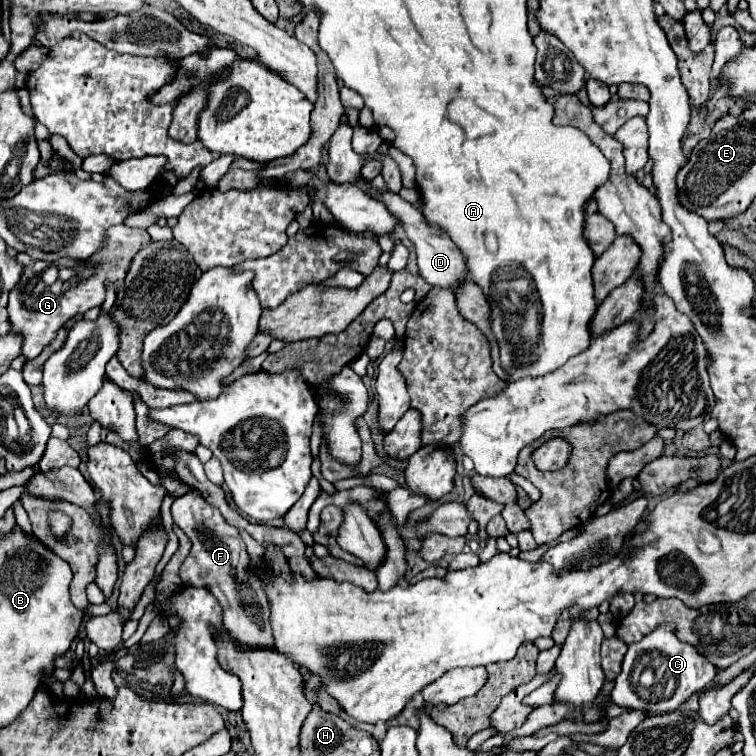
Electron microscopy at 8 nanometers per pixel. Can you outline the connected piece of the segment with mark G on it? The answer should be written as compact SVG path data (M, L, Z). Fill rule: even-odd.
M119 224L107 230L103 248L97 250L87 260L63 258L53 264L33 262L25 266L19 284L15 286L15 290L9 292L9 304L7 304L11 332L23 336L21 356L25 360L33 360L55 338L57 330L65 322L73 320L75 316L83 316L89 308L101 306L105 300L103 282L111 280L115 286L119 286L127 274L127 266L131 264L131 258L149 240L151 236L147 234L147 230L127 228L125 224ZM49 270L55 270L55 274L49 274Z

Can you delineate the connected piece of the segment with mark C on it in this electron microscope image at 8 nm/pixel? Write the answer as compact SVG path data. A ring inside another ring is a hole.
M671 622L659 624L651 634L647 634L643 640L629 646L621 674L615 678L615 686L611 692L611 700L619 706L631 706L631 708L643 708L651 714L667 714L673 712L687 694L695 694L699 686L707 686L711 678L715 678L715 666L699 654L691 644L681 642L675 636L675 626ZM645 668L655 670L655 682L651 686L641 686L639 678Z

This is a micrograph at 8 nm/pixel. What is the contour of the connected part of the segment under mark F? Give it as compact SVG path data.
M197 490L175 498L171 504L173 522L189 536L193 548L181 566L181 582L187 586L207 588L223 608L223 626L235 634L239 646L271 646L271 626L267 614L267 598L263 588L247 574L249 556L235 526L229 526L215 506L203 502Z

